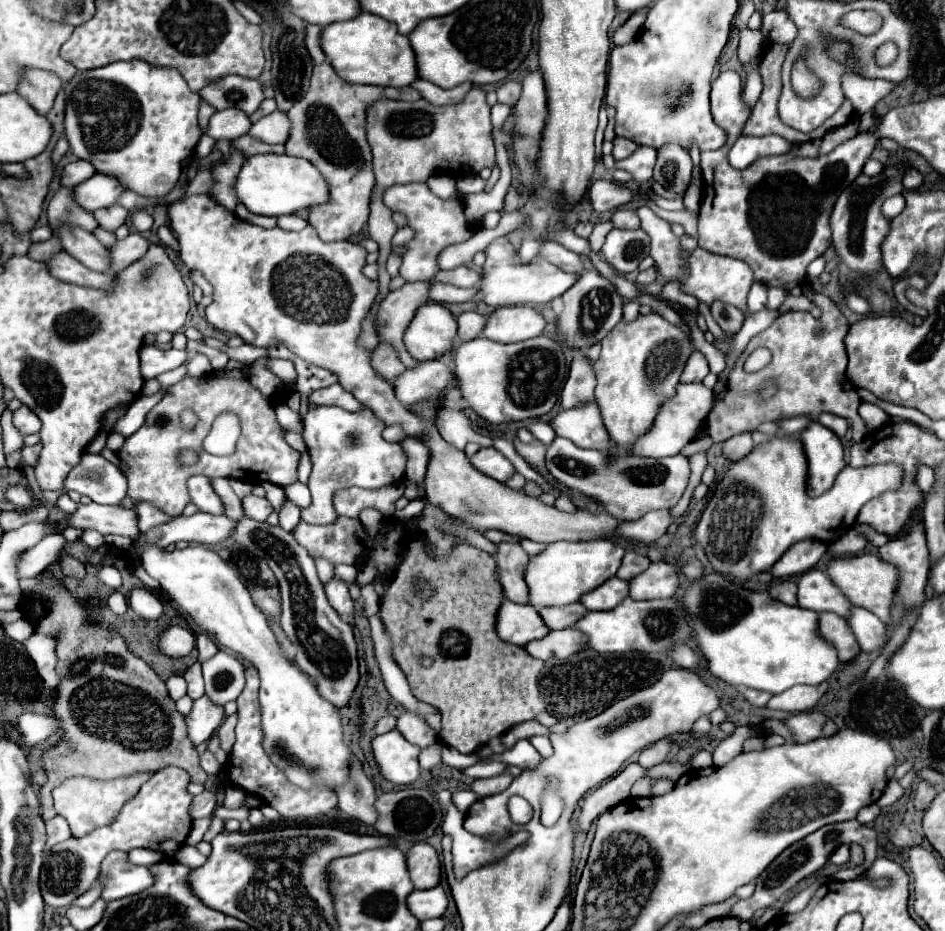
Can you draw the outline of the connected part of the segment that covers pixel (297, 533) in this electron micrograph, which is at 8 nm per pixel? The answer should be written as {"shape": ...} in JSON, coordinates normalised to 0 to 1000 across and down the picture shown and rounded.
{"shape":[[[358,554],[356,561],[347,563],[347,565],[330,565],[330,563],[324,563],[324,561],[317,561],[313,567],[311,567],[311,578],[315,580],[317,586],[322,586],[326,591],[326,595],[330,599],[345,599],[349,602],[353,608],[356,606],[370,606],[370,608],[377,608],[379,602],[385,602],[385,604],[396,604],[398,606],[398,619],[396,623],[392,625],[398,634],[400,640],[404,640],[408,636],[408,629],[411,629],[411,617],[413,614],[419,614],[419,610],[423,608],[425,604],[425,597],[428,597],[428,582],[423,578],[423,571],[419,567],[419,561],[411,561],[406,563],[406,567],[398,574],[398,576],[392,576],[387,565],[379,559],[379,556],[366,556],[366,554]]]}

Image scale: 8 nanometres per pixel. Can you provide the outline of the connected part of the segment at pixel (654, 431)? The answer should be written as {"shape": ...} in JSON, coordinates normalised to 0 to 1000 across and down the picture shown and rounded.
{"shape":[[[717,412],[715,423],[698,436],[690,460],[673,473],[667,488],[690,490],[690,492],[717,488],[728,475],[739,470],[739,466],[747,458],[747,449],[753,443],[753,438],[756,438],[756,421],[749,419],[745,412]]]}

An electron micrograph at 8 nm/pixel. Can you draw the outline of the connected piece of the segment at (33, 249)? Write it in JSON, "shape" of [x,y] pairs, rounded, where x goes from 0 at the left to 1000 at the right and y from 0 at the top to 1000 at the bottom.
{"shape":[[[55,251],[53,258],[47,260],[36,260],[30,266],[30,277],[40,279],[40,281],[51,281],[55,275],[59,275],[61,271],[66,271],[66,262],[63,256],[59,251]]]}

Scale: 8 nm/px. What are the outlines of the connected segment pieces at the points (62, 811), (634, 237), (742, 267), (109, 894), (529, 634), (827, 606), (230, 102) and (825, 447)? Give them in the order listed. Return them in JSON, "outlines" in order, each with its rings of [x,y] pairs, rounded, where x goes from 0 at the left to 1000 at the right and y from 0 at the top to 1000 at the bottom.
{"outlines":[[[[144,829],[133,836],[119,836],[119,838],[102,838],[93,834],[78,834],[68,838],[63,844],[55,849],[57,855],[57,868],[63,876],[68,876],[74,885],[74,892],[78,898],[89,898],[91,894],[97,894],[99,889],[116,885],[121,881],[121,874],[125,874],[125,868],[140,857],[146,846],[161,836],[161,829]]],[[[650,245],[637,264],[639,279],[656,294],[671,292],[679,277],[688,273],[688,253],[679,247],[656,247]]],[[[737,266],[732,275],[728,277],[728,296],[724,299],[722,309],[724,314],[737,318],[739,322],[747,327],[753,327],[756,322],[764,322],[764,324],[779,329],[783,335],[792,337],[789,318],[792,318],[796,303],[798,303],[798,294],[789,281],[772,277],[772,275],[760,275],[760,273],[747,271],[745,266]]],[[[119,915],[110,928],[108,939],[110,943],[110,958],[108,967],[125,967],[140,960],[146,960],[163,950],[163,939],[159,930],[142,930],[133,926],[133,917]]],[[[533,644],[525,657],[525,681],[533,690],[554,694],[563,687],[578,683],[582,677],[561,649],[546,649]]],[[[855,612],[844,621],[844,651],[861,657],[883,657],[887,662],[897,662],[899,647],[878,627],[870,612]]],[[[239,82],[222,88],[212,103],[220,107],[229,118],[237,116],[254,116],[262,125],[271,120],[271,116],[279,107],[279,99],[273,86],[260,86],[256,82]]],[[[866,453],[849,464],[849,475],[855,492],[855,531],[868,533],[880,524],[883,513],[895,501],[891,475]]]]}

